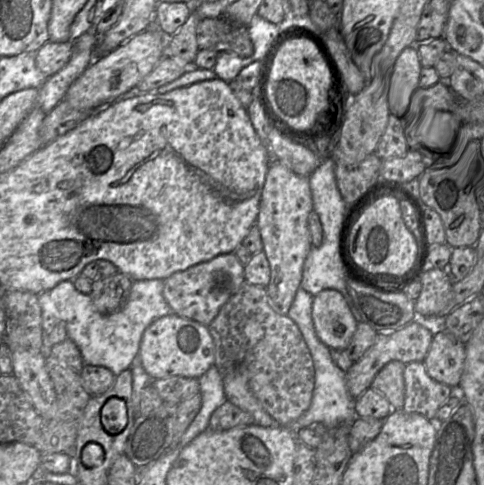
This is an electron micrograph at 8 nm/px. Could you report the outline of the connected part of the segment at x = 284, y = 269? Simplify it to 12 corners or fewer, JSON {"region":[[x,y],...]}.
{"region":[[271,161],[256,224],[287,315],[312,248],[309,177]]}

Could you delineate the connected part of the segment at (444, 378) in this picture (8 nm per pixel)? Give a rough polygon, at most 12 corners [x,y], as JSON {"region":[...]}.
{"region":[[443,330],[423,362],[432,379],[458,389],[465,344]]}

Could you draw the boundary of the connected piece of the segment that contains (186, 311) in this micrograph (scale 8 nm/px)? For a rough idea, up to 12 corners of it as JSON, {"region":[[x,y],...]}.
{"region":[[232,252],[163,281],[173,313],[208,326],[245,281]]}

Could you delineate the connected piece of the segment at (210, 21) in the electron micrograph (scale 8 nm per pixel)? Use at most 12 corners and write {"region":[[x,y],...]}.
{"region":[[224,16],[201,19],[199,50],[254,53],[247,26]]}

